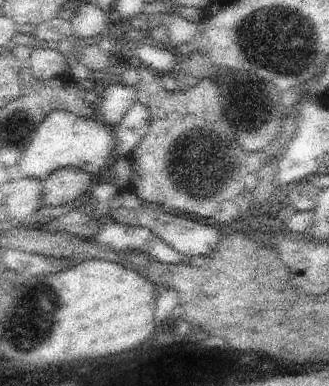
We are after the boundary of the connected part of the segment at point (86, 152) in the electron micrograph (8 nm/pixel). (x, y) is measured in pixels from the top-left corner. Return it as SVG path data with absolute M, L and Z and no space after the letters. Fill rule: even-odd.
M53 110L39 124L29 146L23 150L19 158L19 172L37 178L39 182L45 182L45 178L55 170L69 166L87 172L95 180L101 180L101 174L113 160L115 160L115 136L107 126L101 126L95 120L79 118L65 110Z

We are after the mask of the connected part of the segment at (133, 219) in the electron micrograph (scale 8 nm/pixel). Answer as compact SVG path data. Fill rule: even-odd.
M143 204L141 210L131 212L129 218L127 218L127 224L147 228L151 234L155 234L155 238L159 238L163 244L171 246L179 256L185 256L185 258L191 258L191 256L207 256L209 258L217 250L221 236L223 236L221 232L217 232L211 226L181 218L181 216L171 216L167 210L155 208L155 206L149 206L149 204Z

